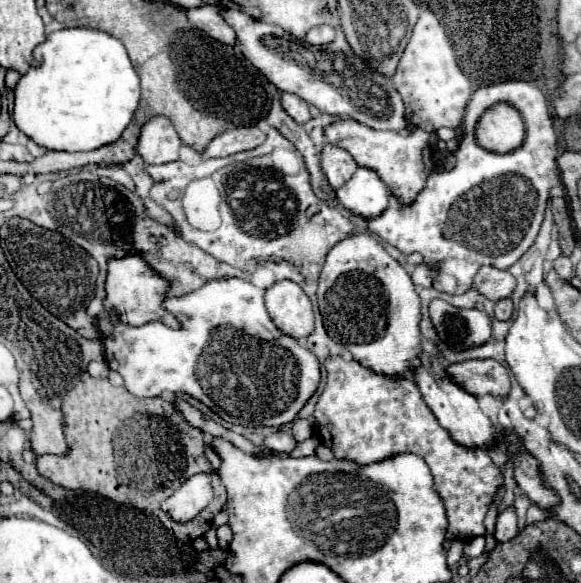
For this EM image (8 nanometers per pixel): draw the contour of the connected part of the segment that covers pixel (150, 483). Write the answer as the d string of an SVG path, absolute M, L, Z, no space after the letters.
M85 373L81 377L81 381L73 387L73 391L69 391L63 397L61 413L63 413L63 425L65 425L65 429L63 429L65 441L69 443L71 451L67 451L65 455L41 455L41 457L37 457L37 471L43 477L47 477L51 483L57 483L65 489L83 489L89 493L99 493L103 497L109 497L115 503L123 503L123 505L131 505L135 509L151 511L165 523L165 527L175 531L177 539L193 541L193 539L203 535L203 533L197 533L197 525L193 521L189 521L187 525L175 523L167 513L163 513L161 501L165 501L173 493L173 489L177 489L191 475L209 473L213 479L211 485L215 491L215 499L209 503L209 527L211 527L213 517L223 509L223 505L227 501L225 487L205 457L203 433L189 427L189 423L183 425L181 413L169 401L165 401L161 397L153 397L153 399L135 397L125 387L121 387L121 389L113 387L109 383L109 379L107 381L105 379L93 379L89 373Z

